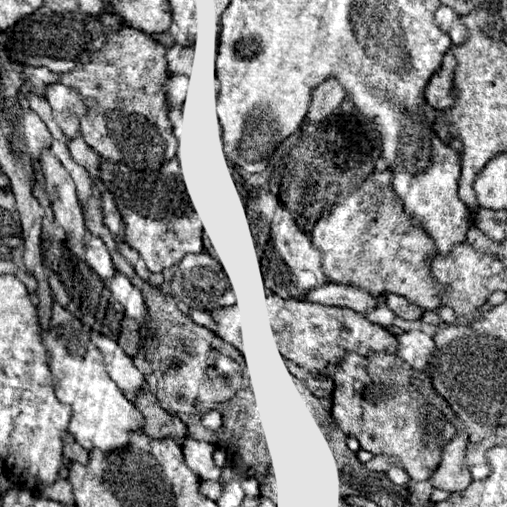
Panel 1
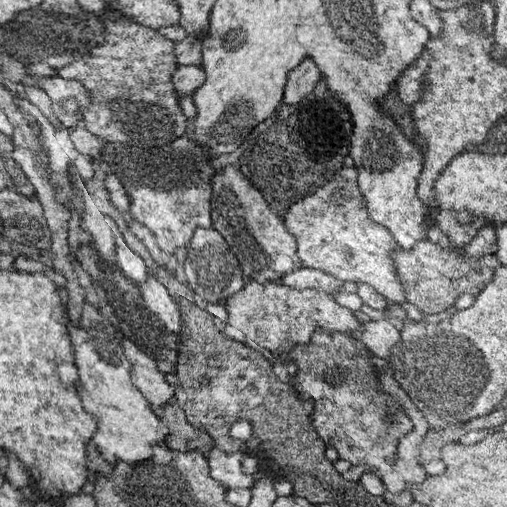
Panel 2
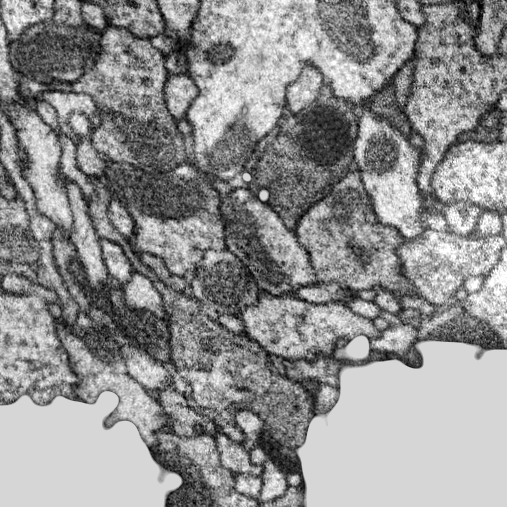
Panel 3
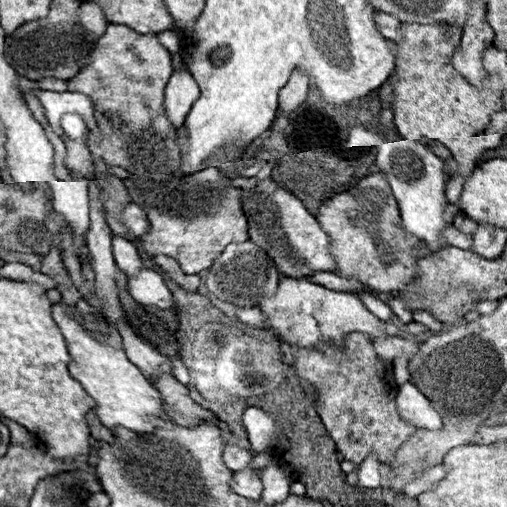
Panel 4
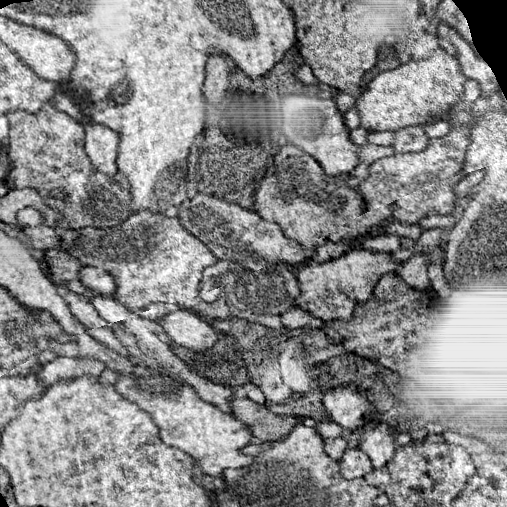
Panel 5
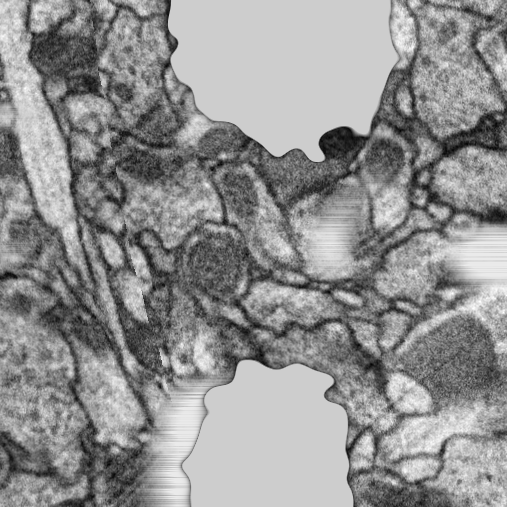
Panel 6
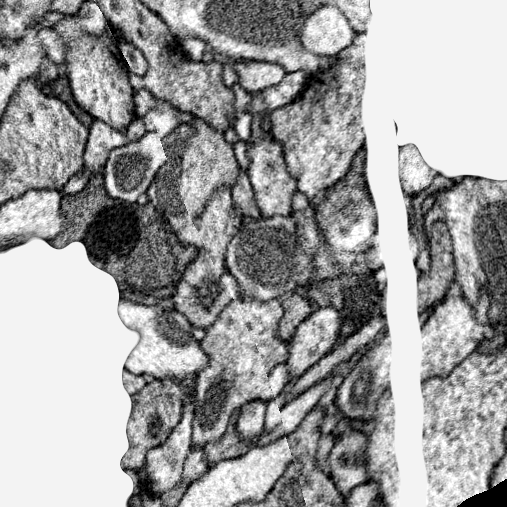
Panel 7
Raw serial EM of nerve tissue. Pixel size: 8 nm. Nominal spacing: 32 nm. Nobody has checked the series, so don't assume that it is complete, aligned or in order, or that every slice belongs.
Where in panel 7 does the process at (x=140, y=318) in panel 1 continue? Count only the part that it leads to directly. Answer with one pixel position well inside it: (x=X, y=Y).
(x=317, y=333)

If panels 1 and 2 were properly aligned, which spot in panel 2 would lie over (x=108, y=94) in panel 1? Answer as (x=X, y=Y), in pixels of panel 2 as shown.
(x=113, y=86)

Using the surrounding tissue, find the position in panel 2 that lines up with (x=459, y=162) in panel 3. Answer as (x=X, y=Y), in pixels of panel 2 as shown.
(x=462, y=172)

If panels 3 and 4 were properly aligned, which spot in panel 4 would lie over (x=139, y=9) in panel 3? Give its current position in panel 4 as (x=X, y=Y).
(x=147, y=6)

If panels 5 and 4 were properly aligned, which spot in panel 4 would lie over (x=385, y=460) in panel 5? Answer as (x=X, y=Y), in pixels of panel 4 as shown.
(x=275, y=497)

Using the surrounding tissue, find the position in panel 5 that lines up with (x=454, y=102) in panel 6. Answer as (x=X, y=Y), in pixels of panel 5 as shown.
(x=347, y=50)

